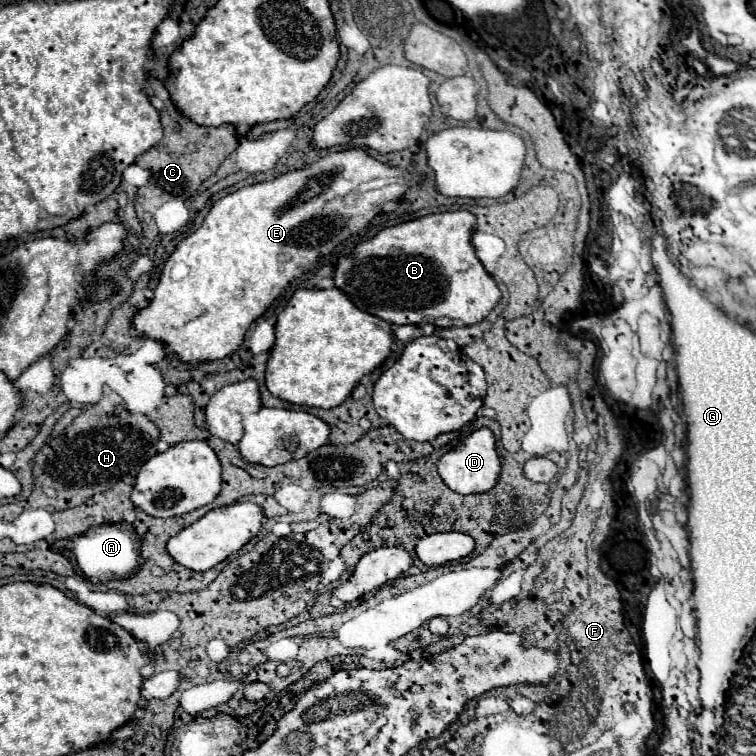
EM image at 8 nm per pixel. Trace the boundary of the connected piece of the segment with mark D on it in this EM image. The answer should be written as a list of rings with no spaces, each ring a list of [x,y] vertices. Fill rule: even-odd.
[[[479,428],[471,436],[463,440],[463,444],[457,450],[447,452],[439,460],[439,474],[443,482],[457,494],[481,494],[489,492],[499,478],[501,472],[501,462],[495,450],[495,436],[489,428]]]

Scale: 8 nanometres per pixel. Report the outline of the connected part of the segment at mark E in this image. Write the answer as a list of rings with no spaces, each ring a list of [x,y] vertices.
[[[351,148],[329,152],[301,170],[289,170],[271,182],[245,186],[223,196],[209,210],[203,226],[183,238],[165,262],[153,300],[133,318],[135,330],[147,338],[161,340],[189,364],[229,356],[243,344],[251,322],[263,316],[291,280],[311,270],[321,256],[329,254],[343,240],[359,234],[381,212],[383,204],[403,198],[409,188],[389,182],[397,174],[395,166],[371,158],[361,148]]]

